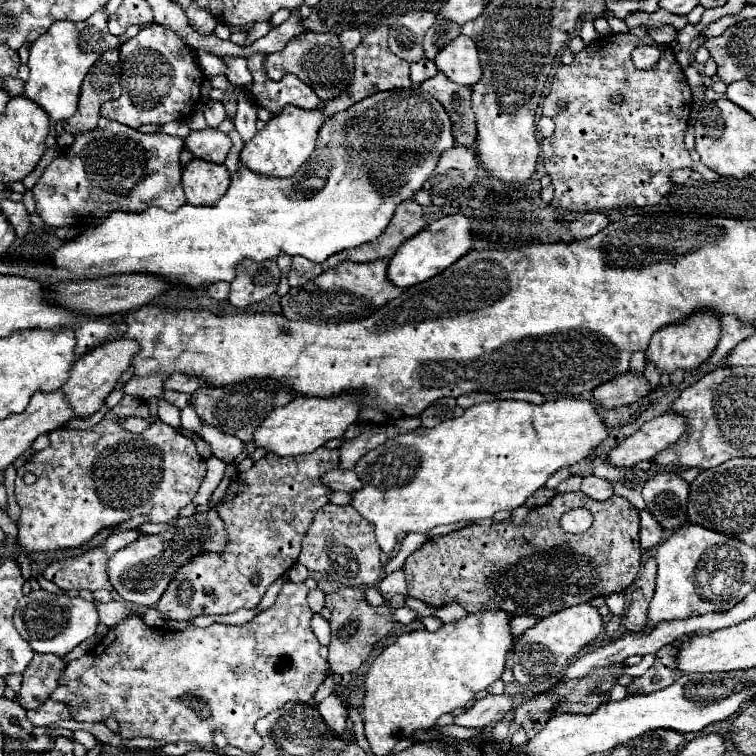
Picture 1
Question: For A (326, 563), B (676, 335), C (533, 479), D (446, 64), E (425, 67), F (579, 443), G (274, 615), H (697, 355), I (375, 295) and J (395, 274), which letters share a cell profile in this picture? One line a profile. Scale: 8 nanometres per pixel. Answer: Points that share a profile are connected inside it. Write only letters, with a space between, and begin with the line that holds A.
A
B H
C F
D
E
G
I
J

